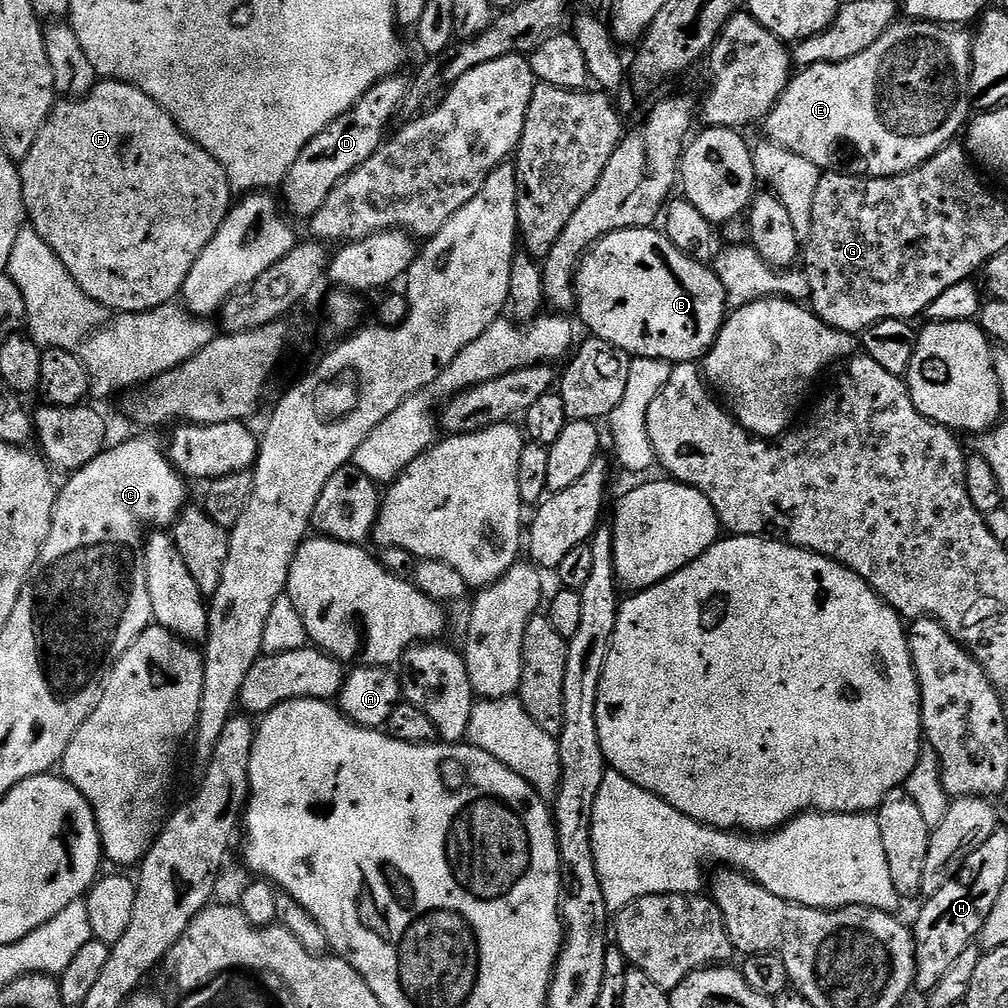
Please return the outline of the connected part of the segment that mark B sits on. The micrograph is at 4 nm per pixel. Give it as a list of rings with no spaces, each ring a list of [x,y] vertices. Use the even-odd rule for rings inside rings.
[[[627,228],[611,232],[609,236],[603,236],[589,252],[584,255],[580,269],[576,271],[576,308],[580,316],[584,319],[584,324],[589,328],[591,335],[597,340],[605,340],[622,350],[626,350],[629,356],[635,358],[662,359],[671,361],[673,365],[686,364],[689,362],[699,361],[708,355],[708,349],[715,342],[716,336],[720,333],[720,328],[724,325],[726,317],[730,312],[730,303],[726,289],[723,288],[722,282],[716,273],[715,267],[704,264],[692,256],[687,256],[674,242],[670,242],[663,231],[651,228]]]

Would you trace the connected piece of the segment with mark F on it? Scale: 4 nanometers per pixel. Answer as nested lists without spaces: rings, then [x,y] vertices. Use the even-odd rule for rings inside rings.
[[[101,79],[94,86],[94,90],[90,90],[90,94],[79,96],[77,100],[61,99],[53,106],[47,122],[42,126],[38,142],[30,146],[30,154],[26,154],[26,158],[19,161],[18,167],[27,223],[39,234],[42,242],[46,242],[50,250],[54,250],[60,260],[60,267],[70,270],[74,282],[78,282],[82,291],[102,306],[112,308],[116,312],[145,312],[163,304],[173,303],[181,295],[191,267],[218,233],[234,204],[234,193],[222,166],[218,166],[218,162],[214,162],[214,158],[210,158],[210,154],[206,154],[206,150],[202,150],[198,142],[190,139],[176,125],[174,118],[170,118],[170,114],[166,114],[166,110],[162,110],[162,106],[154,102],[154,98],[142,94],[142,90],[121,80]]]

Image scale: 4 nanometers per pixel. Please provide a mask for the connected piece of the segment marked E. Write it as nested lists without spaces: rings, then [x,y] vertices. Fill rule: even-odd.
[[[901,19],[888,27],[886,34],[870,46],[870,50],[862,50],[862,54],[854,54],[854,58],[846,58],[846,62],[837,64],[815,64],[809,68],[800,68],[788,81],[788,86],[778,102],[772,108],[769,116],[764,117],[762,127],[763,135],[769,140],[773,140],[778,146],[782,146],[804,156],[814,166],[821,170],[835,170],[847,172],[850,176],[863,176],[871,178],[873,176],[900,176],[904,172],[914,170],[919,164],[926,161],[936,152],[941,152],[947,144],[953,143],[956,136],[965,131],[970,117],[974,112],[974,97],[970,91],[972,86],[972,37],[971,31],[954,24],[935,24],[925,20]]]

